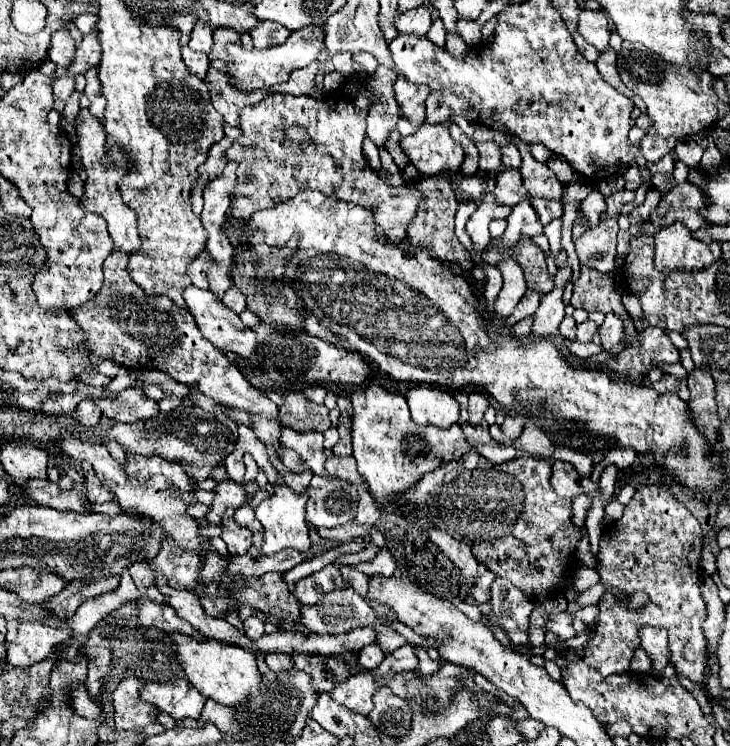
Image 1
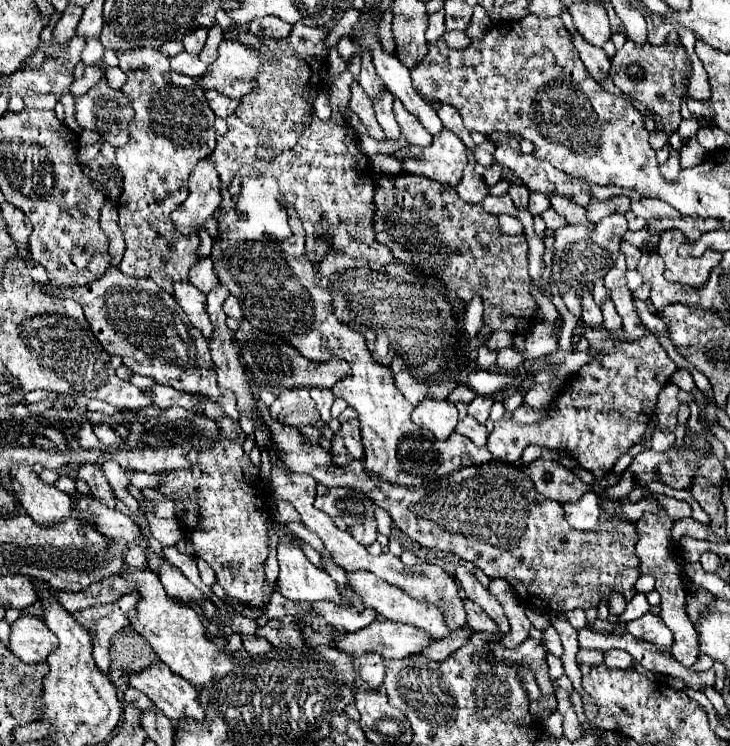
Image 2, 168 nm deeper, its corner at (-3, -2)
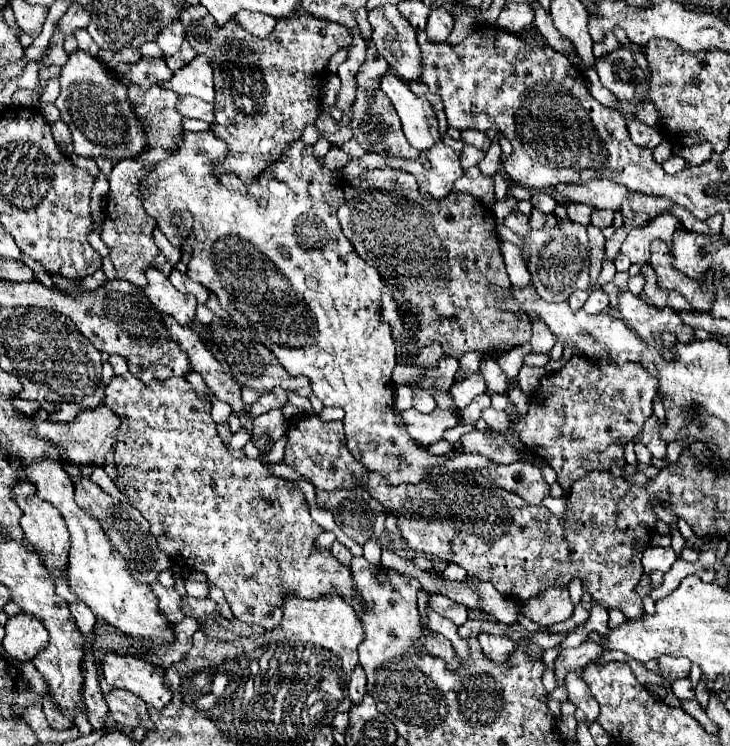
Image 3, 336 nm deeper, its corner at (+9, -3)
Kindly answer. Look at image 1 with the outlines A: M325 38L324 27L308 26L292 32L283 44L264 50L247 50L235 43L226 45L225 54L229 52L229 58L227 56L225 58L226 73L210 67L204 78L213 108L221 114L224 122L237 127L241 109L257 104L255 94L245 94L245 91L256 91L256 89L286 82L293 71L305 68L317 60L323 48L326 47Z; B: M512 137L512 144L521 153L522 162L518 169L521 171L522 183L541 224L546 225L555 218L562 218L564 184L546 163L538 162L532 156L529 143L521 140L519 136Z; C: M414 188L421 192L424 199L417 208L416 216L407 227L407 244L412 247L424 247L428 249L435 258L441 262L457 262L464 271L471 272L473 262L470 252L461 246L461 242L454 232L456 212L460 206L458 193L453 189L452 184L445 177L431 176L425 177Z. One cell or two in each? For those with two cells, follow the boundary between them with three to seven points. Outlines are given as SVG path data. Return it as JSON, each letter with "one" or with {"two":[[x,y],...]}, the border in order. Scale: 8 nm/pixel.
{"A":{"two":[[226,73],[225,76],[244,91]]},"B":{"two":[[529,197],[552,198],[561,201]]},"C":"one"}

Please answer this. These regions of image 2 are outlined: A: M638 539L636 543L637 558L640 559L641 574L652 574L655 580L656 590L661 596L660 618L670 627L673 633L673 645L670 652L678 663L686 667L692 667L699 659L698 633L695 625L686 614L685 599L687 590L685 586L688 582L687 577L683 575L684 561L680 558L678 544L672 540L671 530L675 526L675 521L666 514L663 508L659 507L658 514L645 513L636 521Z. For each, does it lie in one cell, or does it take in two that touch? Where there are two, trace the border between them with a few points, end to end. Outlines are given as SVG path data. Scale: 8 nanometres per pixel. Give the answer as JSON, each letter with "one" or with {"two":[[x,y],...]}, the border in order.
{"A":"one"}

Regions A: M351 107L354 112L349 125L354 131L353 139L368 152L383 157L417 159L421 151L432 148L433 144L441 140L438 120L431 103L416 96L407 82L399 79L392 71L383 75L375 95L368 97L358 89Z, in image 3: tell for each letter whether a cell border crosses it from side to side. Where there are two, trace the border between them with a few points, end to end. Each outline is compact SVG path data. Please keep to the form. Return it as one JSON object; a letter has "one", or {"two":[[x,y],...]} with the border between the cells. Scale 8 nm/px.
{"A":{"two":[[379,87],[391,102],[400,121],[405,138],[420,151]]}}

